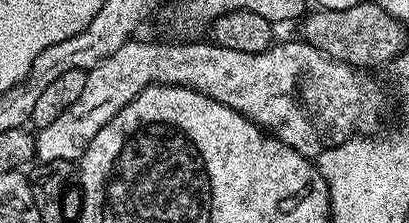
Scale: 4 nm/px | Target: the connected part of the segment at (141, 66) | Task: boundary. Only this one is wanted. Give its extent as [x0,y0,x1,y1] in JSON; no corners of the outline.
[35,39,379,162]

